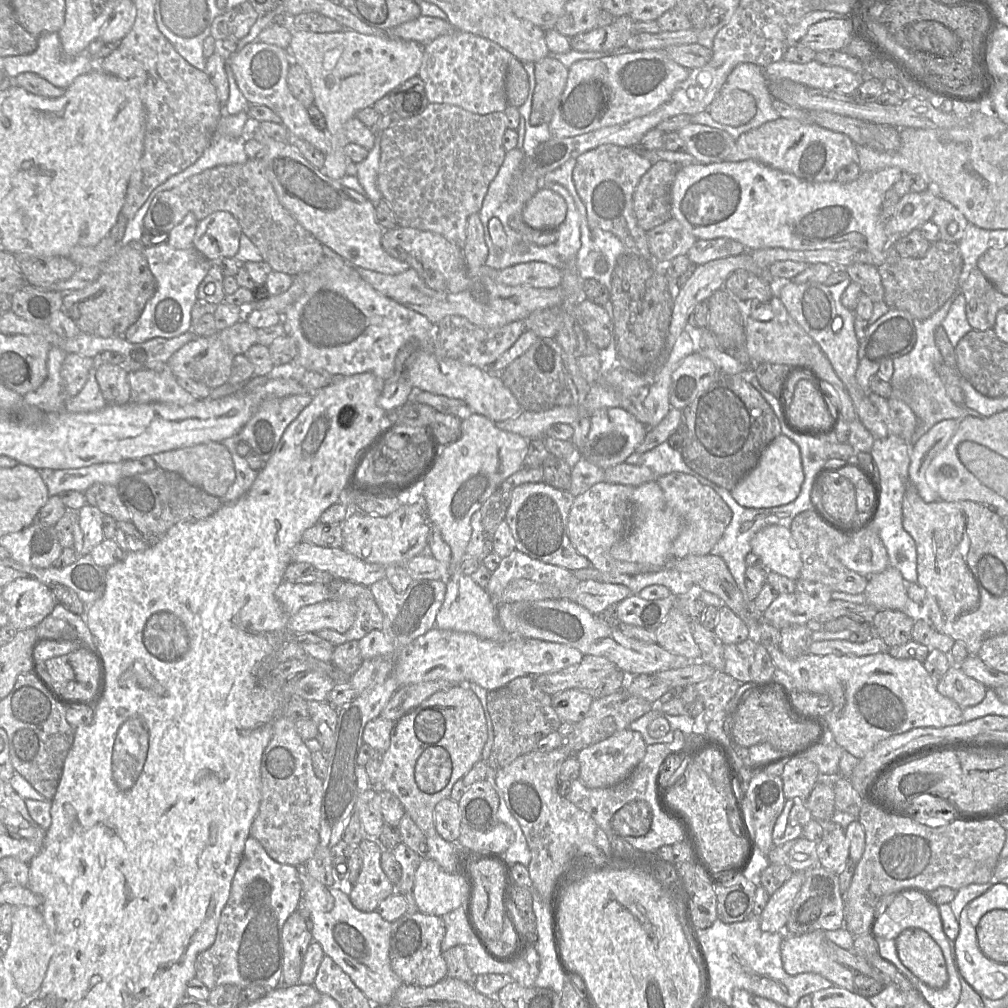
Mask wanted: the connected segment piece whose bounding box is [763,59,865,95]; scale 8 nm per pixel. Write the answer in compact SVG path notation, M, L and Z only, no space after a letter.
M781 59L763 68L770 81L789 80L813 89L851 95L865 81L864 77L838 66L828 66L816 59L806 64Z

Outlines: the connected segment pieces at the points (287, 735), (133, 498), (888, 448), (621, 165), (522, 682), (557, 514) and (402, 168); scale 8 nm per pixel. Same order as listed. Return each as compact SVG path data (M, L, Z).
M286 716L281 717L274 725L274 733L265 748L261 759L261 781L262 781L262 797L258 813L250 828L250 835L256 838L267 854L275 861L293 866L304 866L304 864L313 856L315 849L319 845L319 828L320 828L320 815L321 815L321 799L323 791L323 780L318 778L314 772L311 751L305 745L304 741L297 733L295 723Z
M158 466L149 472L123 477L116 487L132 523L151 546L157 544L175 524L205 519L222 506L219 497L191 485L178 473Z
M888 434L887 437L876 439L871 449L880 474L880 503L874 521L879 537L885 546L890 566L898 569L906 583L917 583L917 554L913 538L903 528L902 504L904 493L909 482L910 445L901 436Z
M613 144L600 145L575 159L574 186L583 201L588 224L614 234L628 253L651 260L647 233L638 225L633 209L633 194L641 177L650 169L651 162L632 147Z
M517 677L505 686L488 692L487 705L493 723L494 743L487 763L495 771L536 750L538 742L557 731L562 723L551 705L551 696L539 689L534 677Z
M543 482L515 487L511 491L511 501L504 519L513 535L515 549L532 559L571 572L591 567L589 560L575 550L568 537L568 517L574 499L568 491L558 490Z
M429 103L421 114L410 118L401 118L394 126L378 133L377 135L380 138L380 161L376 183L383 199L385 199L393 209L398 226L439 234L462 250L466 242L468 217L473 213L478 213L481 209L488 187L504 161L506 150L503 147L503 135L506 129L506 116L504 112L480 115L451 104Z

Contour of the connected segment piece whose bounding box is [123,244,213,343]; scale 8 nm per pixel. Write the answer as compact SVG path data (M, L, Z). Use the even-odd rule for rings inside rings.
M168 244L145 247L143 255L157 280L157 289L146 302L139 319L126 330L123 337L131 343L142 343L157 337L170 339L188 332L192 324L192 308L199 299L198 286L213 263L194 247L174 249Z

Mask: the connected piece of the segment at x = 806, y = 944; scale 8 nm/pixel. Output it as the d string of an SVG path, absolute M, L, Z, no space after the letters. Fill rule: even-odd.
M823 930L802 935L786 935L781 943L781 957L784 970L789 975L817 973L834 986L855 991L855 974L848 968L830 959L823 947L826 939Z

